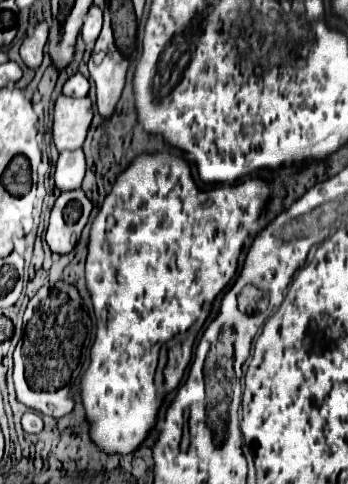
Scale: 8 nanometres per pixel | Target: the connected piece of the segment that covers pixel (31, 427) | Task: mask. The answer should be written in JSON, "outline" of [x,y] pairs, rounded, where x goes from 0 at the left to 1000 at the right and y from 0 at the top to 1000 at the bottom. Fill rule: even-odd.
{"outline":[[[75,851],[75,855],[63,860],[63,884],[69,884],[75,893],[86,893],[86,897],[121,893],[121,864],[115,864],[115,855],[103,855],[103,851]]]}

